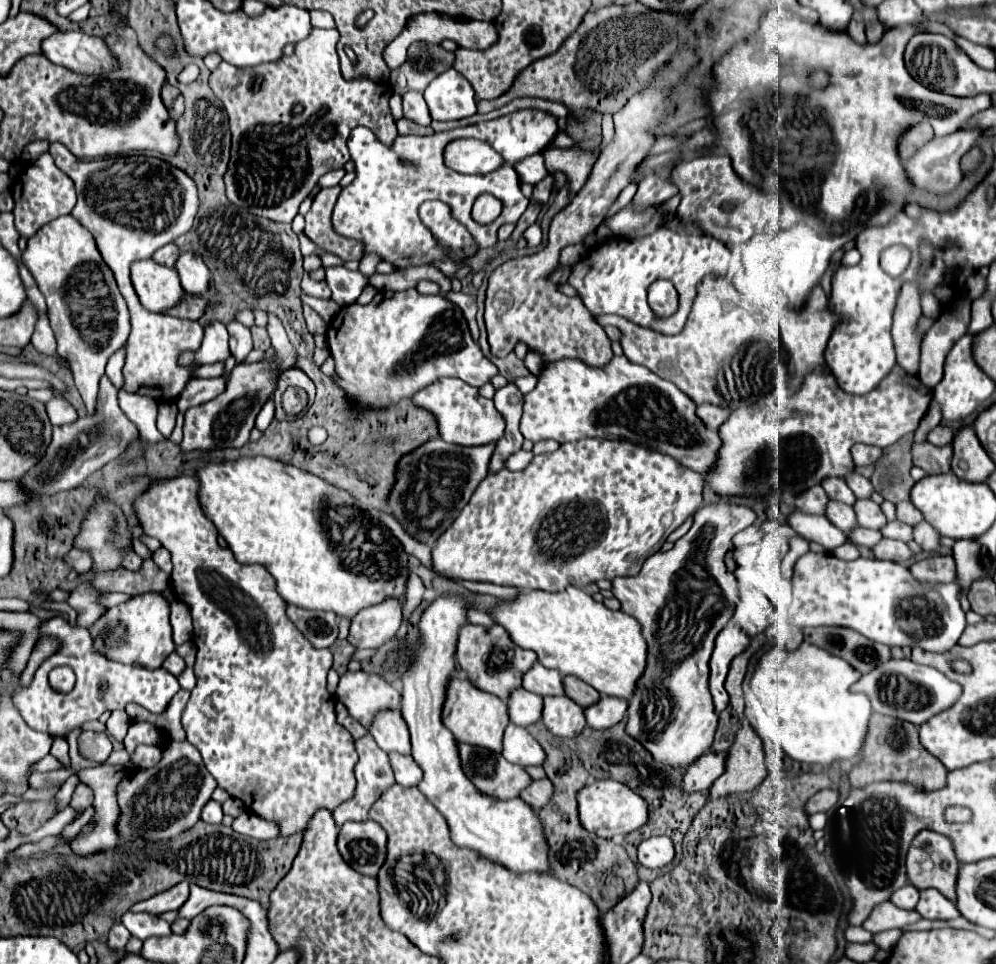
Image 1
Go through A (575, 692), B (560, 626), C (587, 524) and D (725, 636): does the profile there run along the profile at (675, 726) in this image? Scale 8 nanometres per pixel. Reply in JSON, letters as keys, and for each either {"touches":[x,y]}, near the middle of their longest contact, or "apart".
{"A":"apart","B":{"touches":[646,649]},"C":{"touches":[640,568]},"D":{"touches":[708,669]}}

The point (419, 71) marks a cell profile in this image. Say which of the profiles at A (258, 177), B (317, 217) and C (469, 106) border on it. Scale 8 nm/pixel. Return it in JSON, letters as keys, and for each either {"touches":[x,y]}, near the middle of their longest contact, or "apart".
{"A":{"touches":[391,87]},"B":"apart","C":{"touches":[436,77]}}

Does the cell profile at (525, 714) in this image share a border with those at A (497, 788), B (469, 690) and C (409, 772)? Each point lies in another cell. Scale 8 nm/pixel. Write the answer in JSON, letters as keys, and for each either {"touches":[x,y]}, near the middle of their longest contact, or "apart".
{"A":"apart","B":{"touches":[507,712]},"C":"apart"}

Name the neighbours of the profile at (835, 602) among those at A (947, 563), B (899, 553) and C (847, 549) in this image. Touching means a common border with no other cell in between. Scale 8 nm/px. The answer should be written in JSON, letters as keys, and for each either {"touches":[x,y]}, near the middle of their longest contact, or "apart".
{"A":{"touches":[927,581]},"B":{"touches":[900,562]},"C":{"touches":[843,559]}}

